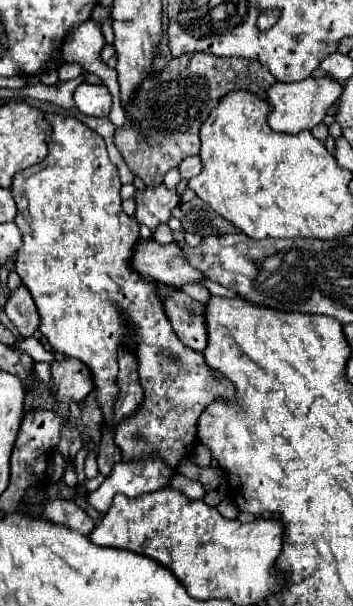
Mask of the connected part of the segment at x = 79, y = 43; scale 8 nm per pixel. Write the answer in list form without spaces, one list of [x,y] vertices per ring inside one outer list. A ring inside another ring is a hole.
[[[85,21],[77,25],[63,45],[63,61],[65,63],[79,63],[85,73],[93,73],[103,79],[105,87],[113,95],[113,109],[109,119],[115,127],[125,125],[125,111],[119,103],[119,85],[117,85],[117,71],[109,69],[107,63],[101,61],[101,49],[105,47],[105,39],[101,33],[101,25],[95,21]]]

